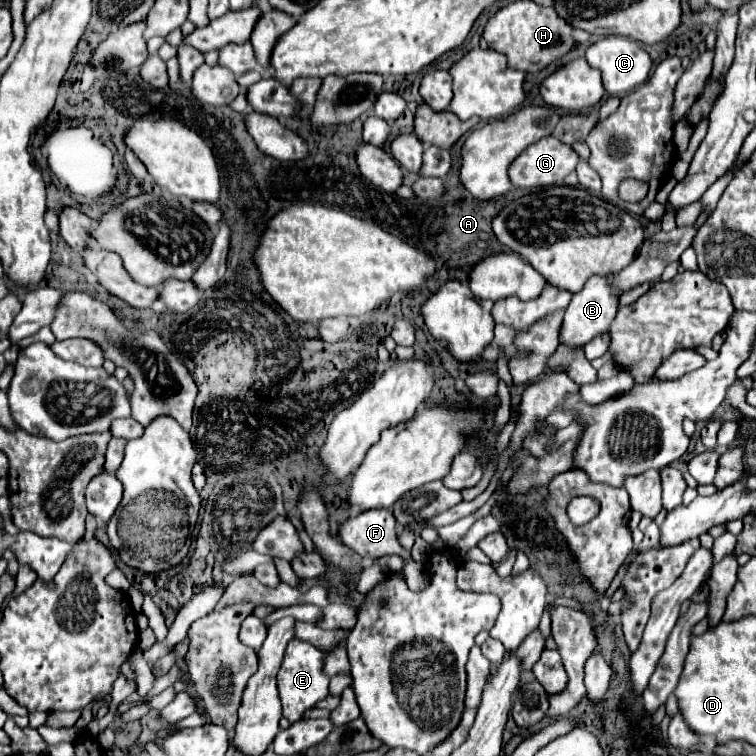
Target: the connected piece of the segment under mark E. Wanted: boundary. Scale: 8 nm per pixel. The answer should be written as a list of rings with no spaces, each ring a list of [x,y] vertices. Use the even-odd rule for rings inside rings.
[[[292,639],[286,647],[286,655],[284,655],[282,667],[278,671],[278,693],[280,693],[284,717],[290,723],[300,721],[304,717],[304,713],[316,705],[316,701],[324,699],[328,695],[328,683],[330,683],[330,677],[324,671],[324,653],[318,651],[310,643]]]

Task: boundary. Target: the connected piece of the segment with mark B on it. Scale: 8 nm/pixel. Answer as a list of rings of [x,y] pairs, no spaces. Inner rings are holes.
[[[590,277],[582,291],[578,291],[570,305],[566,307],[562,331],[560,331],[560,343],[570,347],[580,347],[592,341],[598,335],[604,335],[614,321],[618,311],[618,297],[612,293],[612,277]]]

